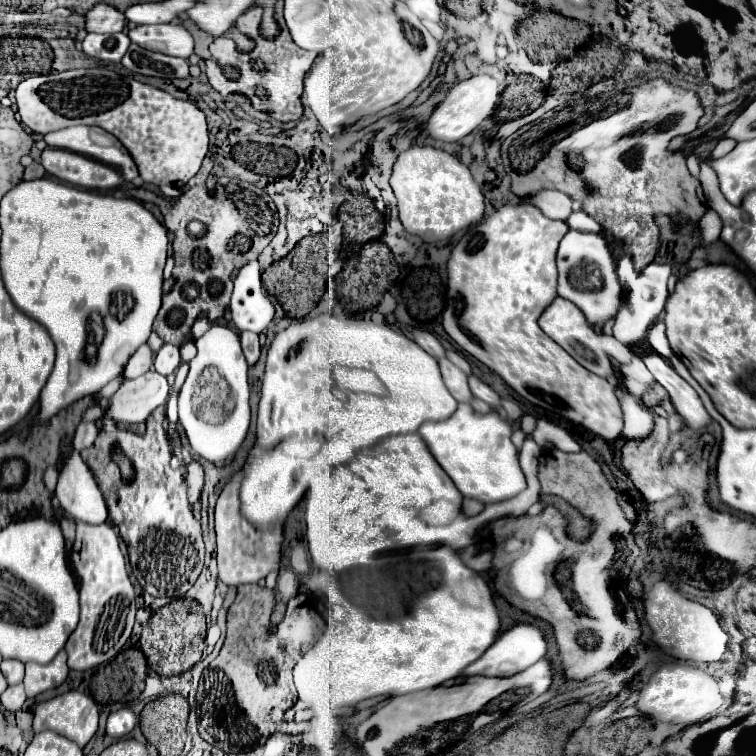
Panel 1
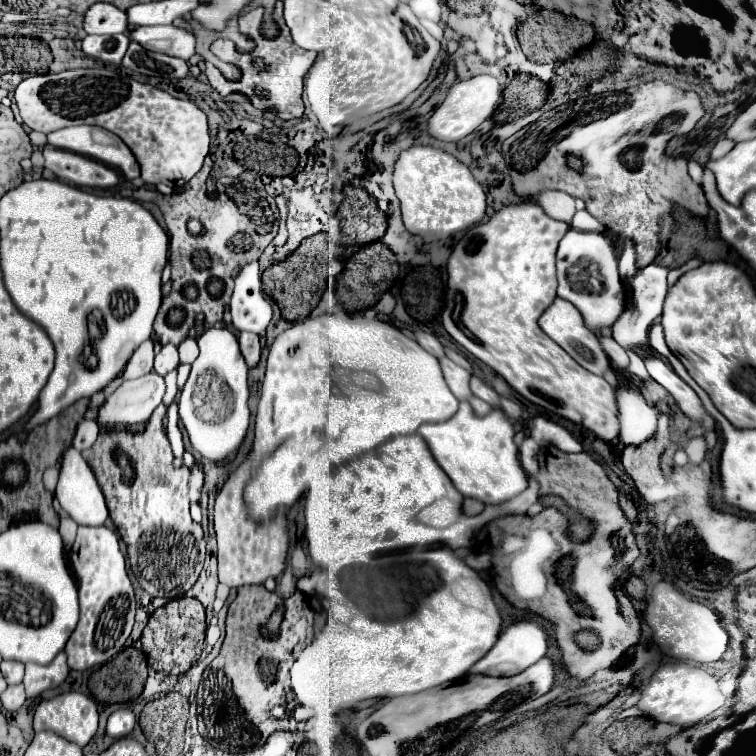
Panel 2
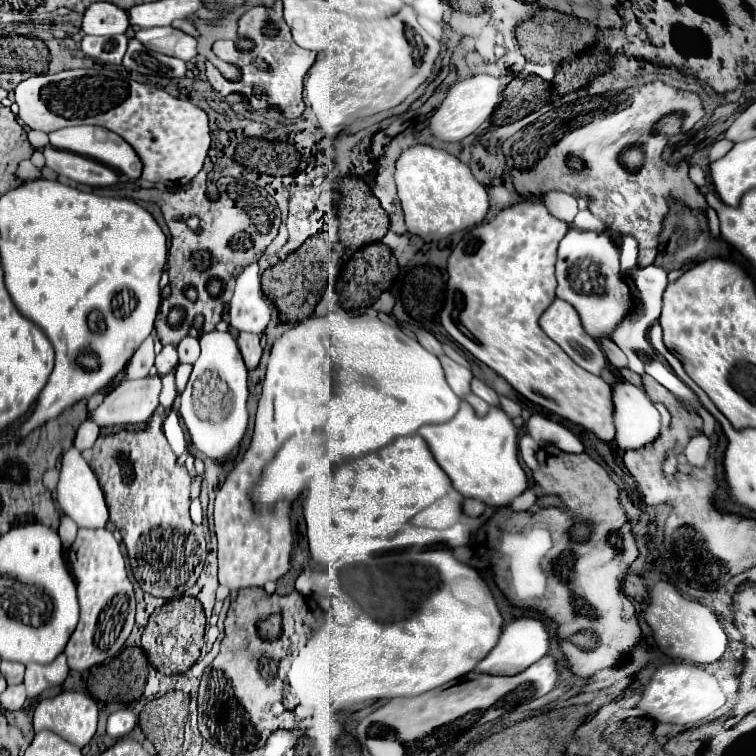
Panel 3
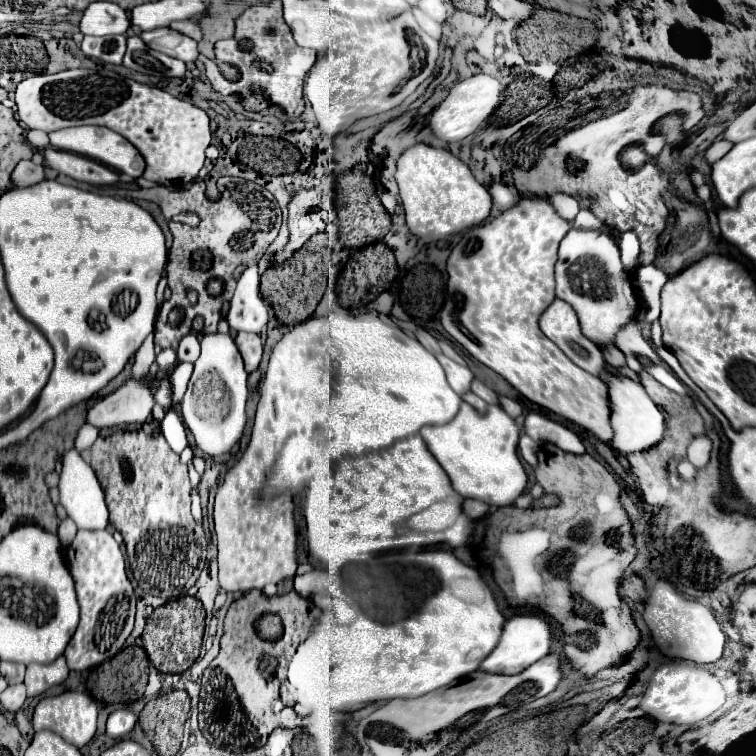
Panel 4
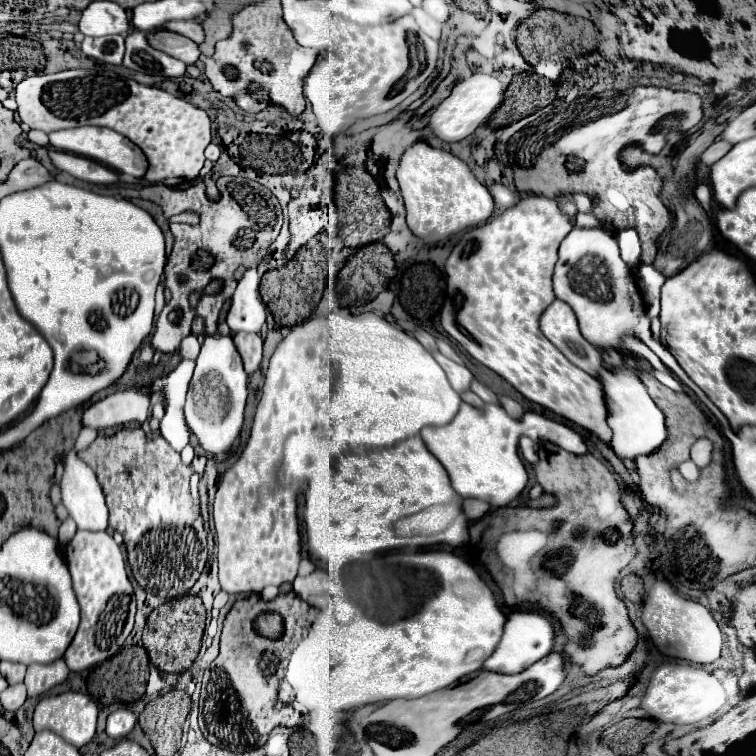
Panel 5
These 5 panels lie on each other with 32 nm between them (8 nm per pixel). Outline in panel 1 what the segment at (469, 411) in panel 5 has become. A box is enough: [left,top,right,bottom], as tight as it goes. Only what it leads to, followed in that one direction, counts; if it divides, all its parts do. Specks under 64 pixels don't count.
[418,404,526,504]

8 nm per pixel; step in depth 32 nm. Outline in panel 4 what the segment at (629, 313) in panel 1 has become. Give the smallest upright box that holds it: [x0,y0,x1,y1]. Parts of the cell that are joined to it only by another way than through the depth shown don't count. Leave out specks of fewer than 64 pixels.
[616,266,668,362]

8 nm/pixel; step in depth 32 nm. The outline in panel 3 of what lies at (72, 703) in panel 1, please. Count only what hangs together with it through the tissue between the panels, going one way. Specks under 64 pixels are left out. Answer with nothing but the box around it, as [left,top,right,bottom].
[34,692,98,746]

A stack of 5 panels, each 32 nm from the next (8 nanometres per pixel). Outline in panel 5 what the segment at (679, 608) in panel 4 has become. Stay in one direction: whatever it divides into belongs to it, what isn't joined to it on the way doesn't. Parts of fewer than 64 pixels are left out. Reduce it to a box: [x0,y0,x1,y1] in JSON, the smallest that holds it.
[640,580,724,664]

